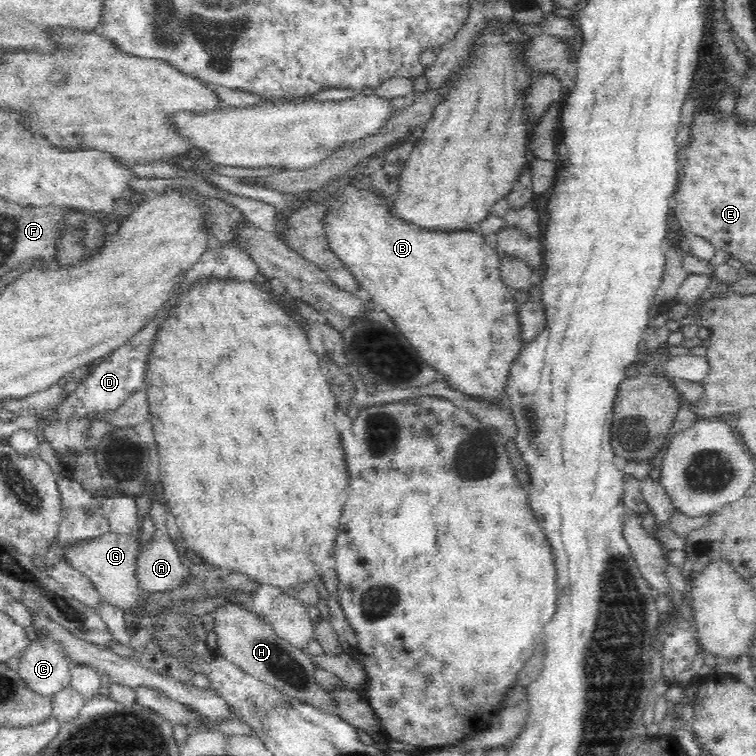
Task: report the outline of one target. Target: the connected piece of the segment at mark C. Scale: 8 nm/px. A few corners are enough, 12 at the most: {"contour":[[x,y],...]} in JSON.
{"contour":[[38,630],[17,673],[38,696],[71,686],[68,658]]}

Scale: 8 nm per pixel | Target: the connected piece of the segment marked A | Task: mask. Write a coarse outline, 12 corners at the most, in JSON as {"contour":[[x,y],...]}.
{"contour":[[152,501],[154,538],[136,575],[149,594],[180,588],[190,573],[166,532],[166,505]]}

